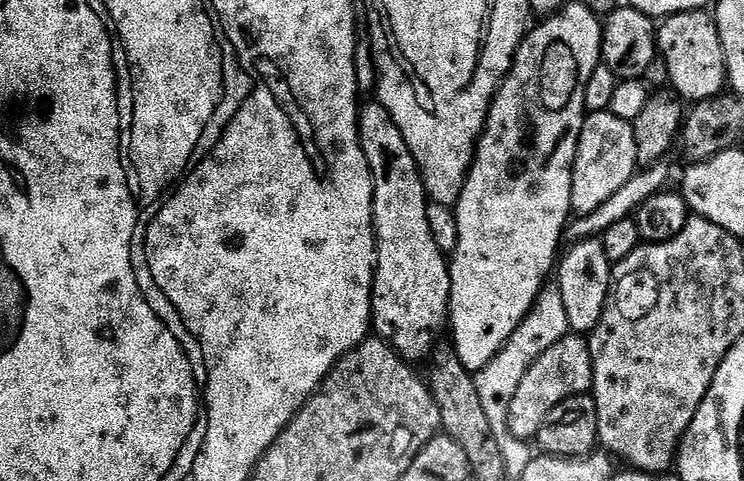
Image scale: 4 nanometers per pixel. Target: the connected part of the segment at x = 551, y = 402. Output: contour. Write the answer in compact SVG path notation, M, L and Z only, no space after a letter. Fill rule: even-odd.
M570 334L562 338L562 342L554 342L530 370L526 370L526 378L522 378L518 391L514 394L514 402L510 402L508 428L519 440L535 441L542 430L542 422L546 422L546 414L554 410L566 398L583 396L592 390L592 355L587 339L580 334Z

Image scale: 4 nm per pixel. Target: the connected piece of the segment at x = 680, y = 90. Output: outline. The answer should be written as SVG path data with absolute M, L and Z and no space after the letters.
M707 11L679 12L667 17L658 28L658 56L666 60L669 85L681 100L699 102L725 91L728 67L715 19Z

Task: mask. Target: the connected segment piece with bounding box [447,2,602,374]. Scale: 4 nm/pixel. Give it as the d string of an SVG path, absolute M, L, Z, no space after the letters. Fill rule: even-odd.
M569 2L565 8L560 9L553 16L543 17L539 23L537 28L535 25L525 35L523 42L518 46L516 57L512 59L511 70L500 83L500 87L496 89L496 97L493 98L488 111L488 121L484 124L484 133L476 142L476 156L472 160L468 177L464 180L462 194L454 206L458 222L458 242L455 250L450 254L450 263L447 265L450 274L450 306L447 319L450 321L450 336L452 332L450 343L456 349L458 362L462 362L462 366L466 366L466 370L473 374L482 370L482 366L486 366L486 362L490 362L490 358L494 358L494 354L498 354L498 350L502 350L502 346L506 346L506 342L510 342L510 334L514 334L514 330L518 330L518 326L522 326L522 322L526 318L526 314L530 314L538 294L543 290L549 277L553 275L554 265L557 263L558 253L561 251L560 240L562 244L562 237L565 235L570 217L573 215L572 167L576 161L576 151L586 115L584 110L586 82L590 82L590 74L594 74L594 70L602 62L600 58L602 20L582 2Z

